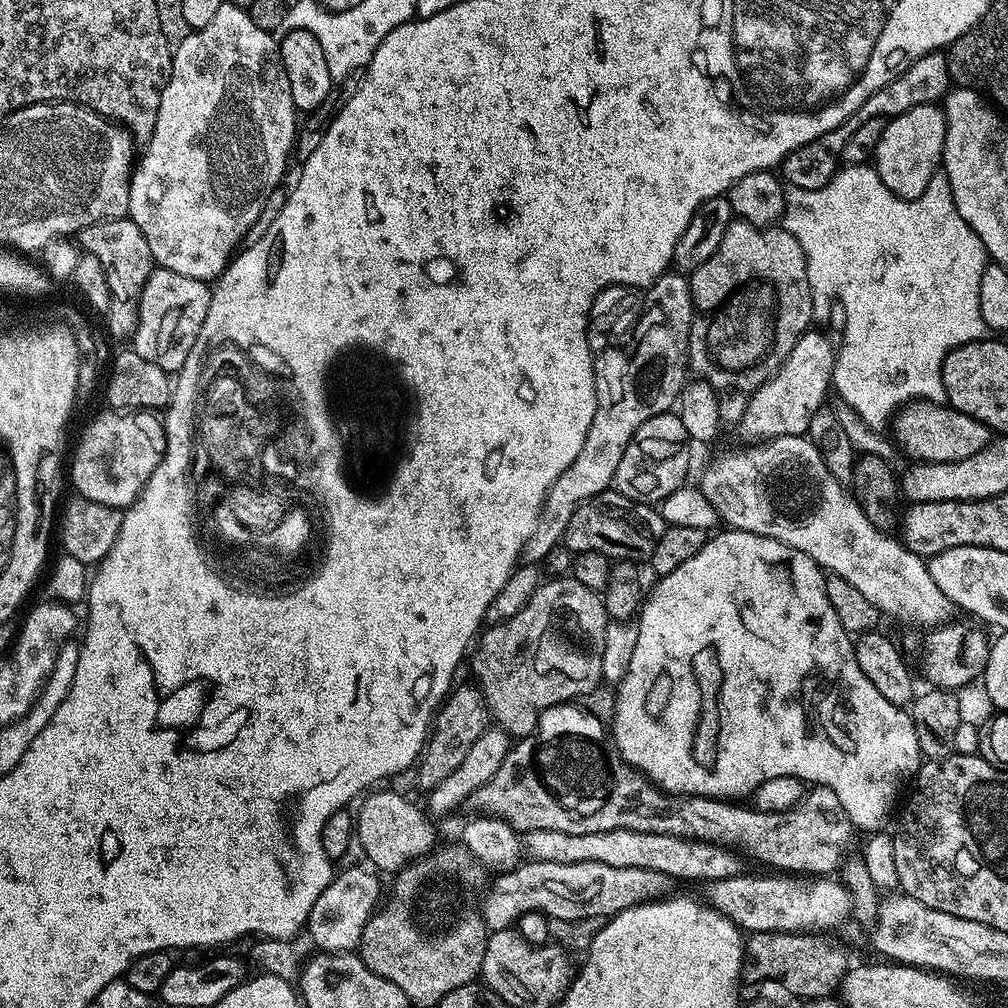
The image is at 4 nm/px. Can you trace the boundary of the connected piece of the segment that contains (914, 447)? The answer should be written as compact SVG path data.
M918 402L899 413L895 419L896 440L900 448L916 462L930 464L954 464L958 460L965 460L978 454L993 443L994 432L982 421L968 417L957 412L951 406L934 404L931 402Z

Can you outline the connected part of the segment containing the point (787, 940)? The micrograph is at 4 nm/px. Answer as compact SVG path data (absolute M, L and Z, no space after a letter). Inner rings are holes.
M773 932L752 934L746 940L746 972L756 980L777 980L790 995L819 1000L833 995L844 983L850 967L848 952L836 940L824 934Z

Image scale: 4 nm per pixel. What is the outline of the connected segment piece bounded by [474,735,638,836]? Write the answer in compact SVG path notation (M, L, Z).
M535 735L519 737L511 745L505 760L498 768L498 772L474 795L475 802L481 804L483 811L493 814L507 821L509 826L515 828L517 833L523 834L534 830L546 830L547 832L561 832L571 836L582 834L602 834L610 830L626 830L626 822L632 816L632 808L636 810L634 797L638 794L633 784L626 783L620 787L618 796L612 796L607 806L597 808L594 812L571 812L564 805L559 804L554 794L544 781L535 765L538 740Z

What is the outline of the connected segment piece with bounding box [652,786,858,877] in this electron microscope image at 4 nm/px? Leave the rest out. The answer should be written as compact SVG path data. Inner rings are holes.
M812 786L804 793L800 803L787 812L757 812L751 806L745 806L740 802L729 802L724 798L709 798L707 796L682 796L662 793L660 800L652 804L656 812L664 812L664 828L668 828L668 836L675 832L693 832L698 840L707 840L711 844L723 844L734 850L748 850L753 852L758 859L769 864L769 869L779 870L784 874L807 874L813 876L828 876L841 867L848 859L848 851L856 840L858 829L853 824L842 802L838 800L838 794L834 790L823 786Z

